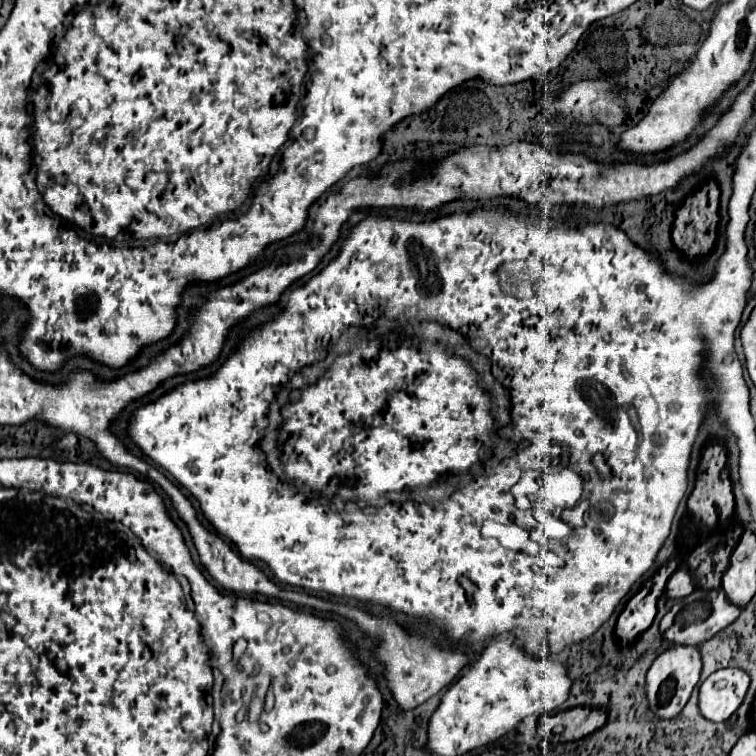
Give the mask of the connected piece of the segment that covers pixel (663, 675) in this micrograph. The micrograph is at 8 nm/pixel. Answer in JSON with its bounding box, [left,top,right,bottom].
[647,644,701,718]

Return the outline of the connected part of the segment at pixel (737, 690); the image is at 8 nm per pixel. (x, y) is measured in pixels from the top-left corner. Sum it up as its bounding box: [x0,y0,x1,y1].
[699,668,749,722]

